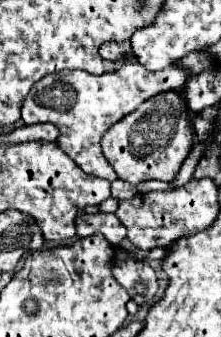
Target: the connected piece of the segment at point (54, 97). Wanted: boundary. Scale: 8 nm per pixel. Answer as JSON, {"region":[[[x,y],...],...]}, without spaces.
{"region":[[[139,62],[125,64],[115,72],[105,72],[101,76],[91,76],[81,70],[65,70],[63,74],[49,74],[41,78],[25,98],[21,108],[21,118],[25,124],[51,122],[59,130],[61,150],[87,174],[105,178],[113,182],[117,177],[115,170],[107,164],[101,154],[101,136],[119,122],[123,116],[133,112],[147,98],[165,92],[165,90],[181,90],[183,82],[191,78],[191,72],[185,66],[171,64],[159,72],[149,72],[139,66]]]}

